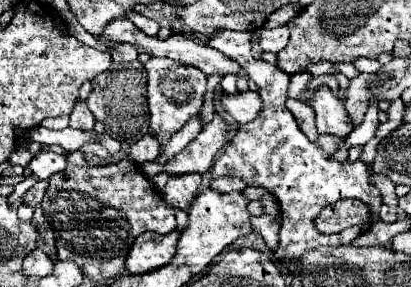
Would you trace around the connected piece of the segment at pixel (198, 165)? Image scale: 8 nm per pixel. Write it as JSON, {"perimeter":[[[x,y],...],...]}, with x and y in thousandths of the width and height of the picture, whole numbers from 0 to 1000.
{"perimeter":[[[521,394],[521,415],[501,429],[496,449],[482,463],[482,477],[462,491],[457,512],[448,512],[448,526],[423,540],[409,575],[389,582],[380,561],[365,561],[345,575],[345,596],[355,603],[360,624],[370,624],[380,603],[409,603],[409,610],[496,603],[516,582],[530,526],[560,491],[560,470],[564,456],[555,422],[540,401]]]}

